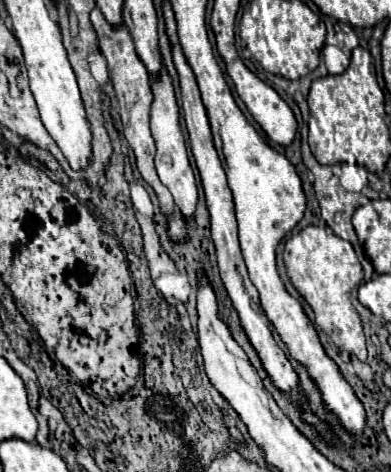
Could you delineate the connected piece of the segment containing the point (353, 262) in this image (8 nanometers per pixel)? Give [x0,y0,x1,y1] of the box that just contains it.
[283,227,367,361]

